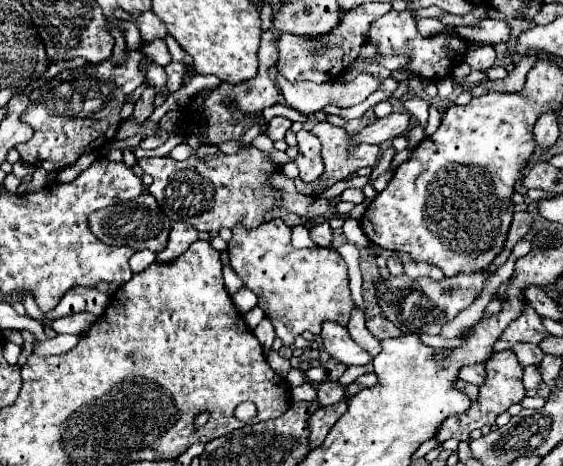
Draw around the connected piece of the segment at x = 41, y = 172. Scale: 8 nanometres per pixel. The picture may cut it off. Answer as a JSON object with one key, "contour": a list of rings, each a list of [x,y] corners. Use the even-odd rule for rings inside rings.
{"contour":[[[36,167],[32,181],[29,183],[22,182],[18,187],[17,193],[19,193],[19,195],[25,195],[25,193],[33,193],[43,189],[43,187],[48,185],[47,175],[47,171],[42,167]]]}

